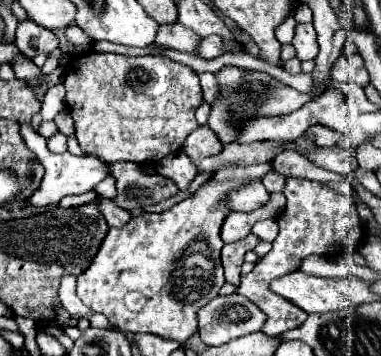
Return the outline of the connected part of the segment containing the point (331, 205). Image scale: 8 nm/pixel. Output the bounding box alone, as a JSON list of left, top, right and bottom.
[237,177,363,335]

